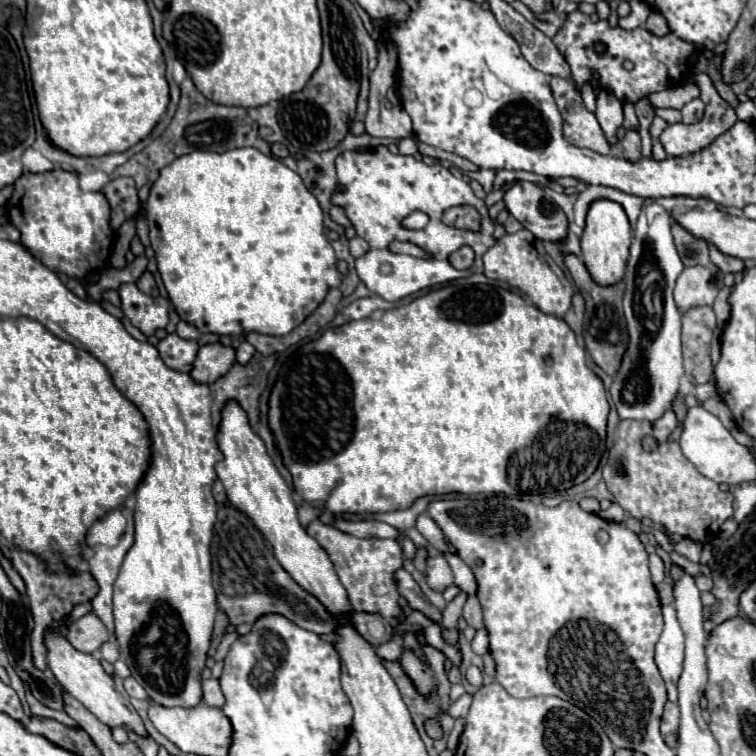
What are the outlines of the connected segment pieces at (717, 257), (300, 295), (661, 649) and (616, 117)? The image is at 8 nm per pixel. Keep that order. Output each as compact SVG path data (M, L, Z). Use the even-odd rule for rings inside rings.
M709 245L709 253L711 253L711 261L723 271L723 273L739 273L743 271L743 261L737 257L729 257L725 253L721 253L717 247Z
M253 147L233 149L225 153L211 153L211 151L193 151L189 155L183 155L175 159L171 165L161 169L159 179L155 181L149 199L147 199L147 223L149 223L149 237L151 245L155 249L157 267L161 273L161 279L165 283L165 289L169 293L171 303L175 305L179 317L187 323L193 323L201 333L219 333L219 335L231 335L241 337L249 331L269 333L269 335L287 335L293 331L309 313L317 309L317 305L325 299L329 287L339 287L341 275L335 267L335 251L331 243L323 235L323 213L313 197L313 193L303 185L301 177L291 171L281 161L263 155L261 151Z
M663 605L665 629L655 649L655 663L667 685L669 701L677 701L677 679L683 671L683 631L675 617L673 605Z
M599 91L595 117L597 117L605 137L609 139L609 145L615 147L619 143L617 129L623 123L623 105L617 101L617 97L613 97L611 91Z

